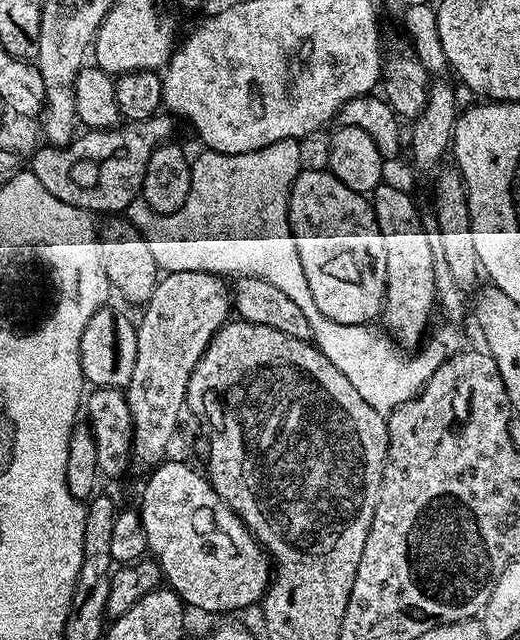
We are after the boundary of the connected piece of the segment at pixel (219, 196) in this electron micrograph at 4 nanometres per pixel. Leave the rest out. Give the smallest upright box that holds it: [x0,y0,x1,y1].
[125,140,445,414]

